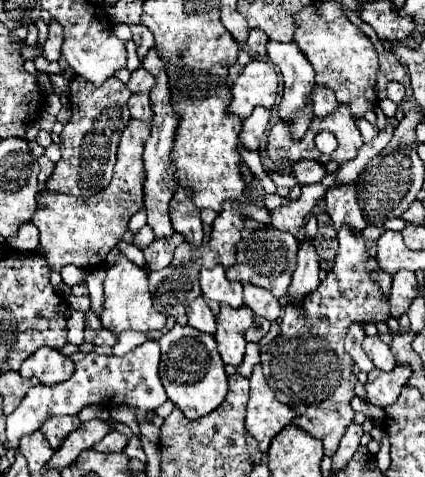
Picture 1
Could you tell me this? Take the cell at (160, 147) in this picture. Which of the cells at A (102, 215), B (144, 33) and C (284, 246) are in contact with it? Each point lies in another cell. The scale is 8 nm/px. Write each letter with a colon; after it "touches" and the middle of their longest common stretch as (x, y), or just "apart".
A: touches (143, 163)
B: touches (146, 53)
C: apart

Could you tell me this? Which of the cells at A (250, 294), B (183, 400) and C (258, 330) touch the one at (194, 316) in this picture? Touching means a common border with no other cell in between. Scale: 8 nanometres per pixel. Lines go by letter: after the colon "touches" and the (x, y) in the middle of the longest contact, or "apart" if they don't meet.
A: apart
B: touches (200, 330)
C: apart

